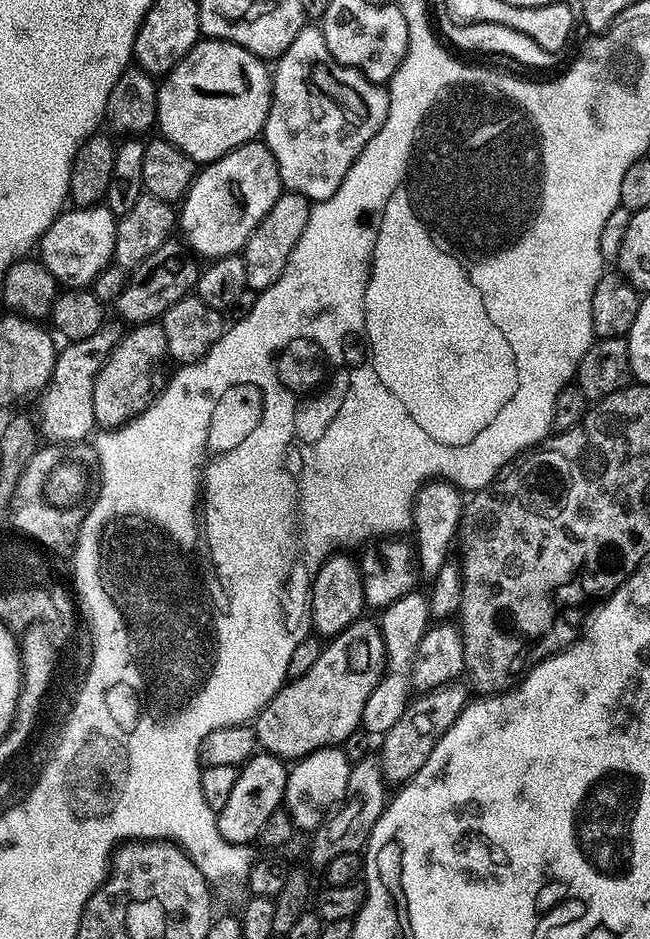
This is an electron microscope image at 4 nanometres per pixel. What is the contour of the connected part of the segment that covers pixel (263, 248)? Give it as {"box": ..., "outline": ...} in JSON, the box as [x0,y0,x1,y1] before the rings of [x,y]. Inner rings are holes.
{"box":[242,191,312,292],"outline":[[[281,191],[274,206],[270,206],[262,222],[258,222],[258,226],[252,231],[242,249],[246,266],[246,282],[253,291],[264,292],[270,286],[274,286],[274,282],[278,282],[278,278],[286,270],[286,262],[294,246],[298,246],[298,238],[302,238],[302,230],[306,230],[306,222],[311,213],[312,204],[302,194]]]}

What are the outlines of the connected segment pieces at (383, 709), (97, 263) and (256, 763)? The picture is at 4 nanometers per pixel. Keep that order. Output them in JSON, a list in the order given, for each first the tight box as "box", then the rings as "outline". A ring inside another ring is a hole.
[{"box":[360,590,430,738],"outline":[[[420,590],[407,592],[405,596],[398,598],[398,602],[383,609],[379,616],[378,627],[384,639],[386,664],[391,670],[385,671],[378,686],[374,686],[374,694],[370,694],[370,698],[366,698],[366,706],[362,709],[362,718],[360,719],[360,728],[376,738],[383,737],[384,733],[390,730],[390,726],[394,726],[394,722],[398,722],[398,718],[402,718],[402,714],[410,703],[410,695],[408,696],[410,685],[408,673],[405,670],[411,668],[418,642],[422,642],[425,632],[430,627],[428,597]]]},{"box":[38,206,117,288],"outline":[[[93,206],[90,208],[69,207],[61,212],[60,217],[46,230],[46,234],[40,239],[38,245],[38,259],[44,263],[46,270],[54,274],[54,278],[68,288],[83,288],[91,285],[98,274],[109,264],[113,263],[114,238],[116,237],[117,217],[106,206]]]},{"box":[216,750,288,845],"outline":[[[260,750],[244,764],[239,765],[239,769],[238,782],[234,782],[234,790],[226,806],[222,806],[222,810],[216,813],[216,821],[218,830],[222,838],[226,838],[226,842],[251,845],[258,830],[262,830],[262,825],[266,823],[266,818],[270,818],[270,814],[274,814],[274,810],[283,805],[288,768],[280,757]]]}]

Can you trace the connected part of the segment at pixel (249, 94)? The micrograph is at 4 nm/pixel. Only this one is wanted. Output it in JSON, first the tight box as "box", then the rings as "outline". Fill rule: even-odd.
{"box":[156,38,271,166],"outline":[[[204,38],[163,77],[156,93],[156,122],[163,139],[203,166],[257,139],[271,105],[269,65],[242,46]]]}

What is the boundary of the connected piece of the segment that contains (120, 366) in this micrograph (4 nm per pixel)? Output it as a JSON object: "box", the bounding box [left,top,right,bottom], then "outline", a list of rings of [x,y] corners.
{"box":[94,322,169,430],"outline":[[[153,322],[151,324],[138,324],[132,327],[129,327],[125,331],[123,338],[118,342],[118,346],[114,346],[114,350],[108,353],[108,361],[101,366],[96,375],[96,381],[94,382],[94,418],[96,419],[97,425],[104,430],[115,430],[121,428],[123,424],[129,424],[134,417],[140,416],[145,412],[149,406],[156,401],[156,397],[164,391],[166,387],[166,372],[164,376],[164,360],[169,359],[168,347],[166,346],[166,334],[164,333],[163,323]]]}

